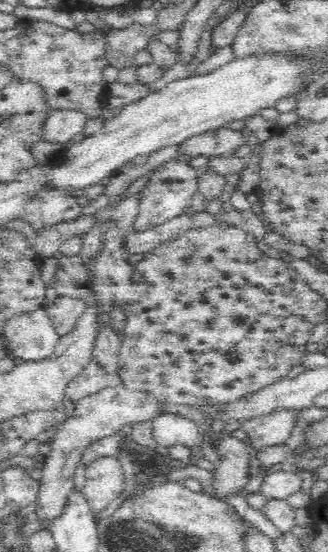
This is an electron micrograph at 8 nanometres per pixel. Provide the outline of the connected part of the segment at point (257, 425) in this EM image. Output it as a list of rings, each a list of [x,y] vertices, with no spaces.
[[[278,411],[272,415],[264,415],[252,421],[242,422],[238,427],[248,434],[257,450],[265,449],[267,446],[284,445],[284,441],[295,427],[292,413],[296,411]]]

